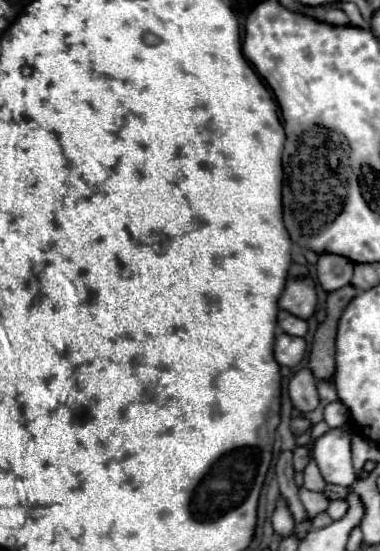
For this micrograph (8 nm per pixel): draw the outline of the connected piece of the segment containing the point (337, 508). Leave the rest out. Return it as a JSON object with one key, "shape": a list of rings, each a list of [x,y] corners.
{"shape":[[[331,500],[327,508],[327,513],[333,520],[337,520],[343,517],[347,509],[348,504],[345,500]]]}

